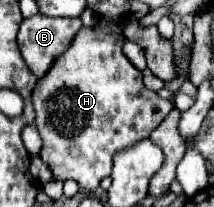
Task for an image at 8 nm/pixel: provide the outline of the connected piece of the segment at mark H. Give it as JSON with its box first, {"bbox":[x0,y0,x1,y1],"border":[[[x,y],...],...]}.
{"bbox":[33,19,173,191],"border":[[[99,19],[95,27],[81,27],[73,39],[73,45],[53,63],[49,73],[39,79],[33,91],[33,107],[37,113],[35,121],[43,139],[39,157],[51,169],[55,179],[73,179],[85,191],[95,191],[101,179],[111,175],[113,155],[117,151],[147,139],[173,109],[171,101],[161,99],[157,91],[151,91],[143,85],[141,71],[123,53],[123,43],[123,23],[117,19]]]}

